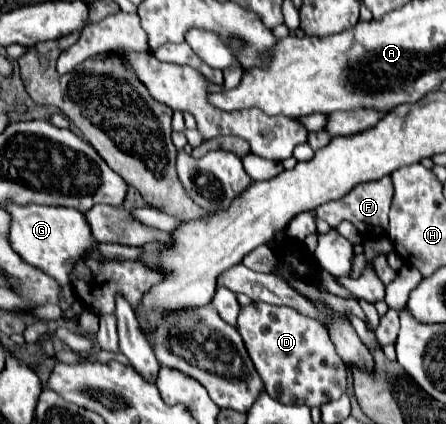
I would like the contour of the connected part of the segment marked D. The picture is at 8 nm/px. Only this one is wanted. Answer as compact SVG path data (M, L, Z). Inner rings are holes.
M253 302L241 308L237 330L261 380L265 382L267 394L275 400L313 408L337 400L345 392L347 366L337 356L327 330L317 320L299 314L289 306Z

